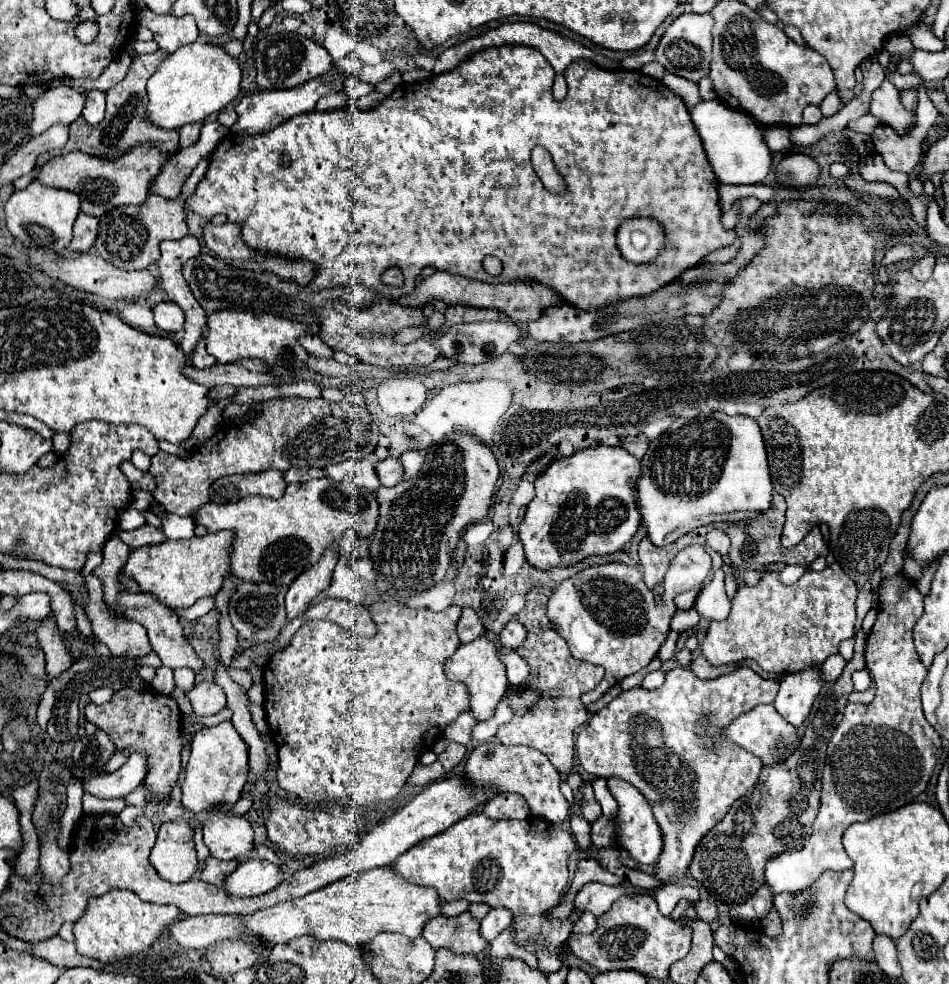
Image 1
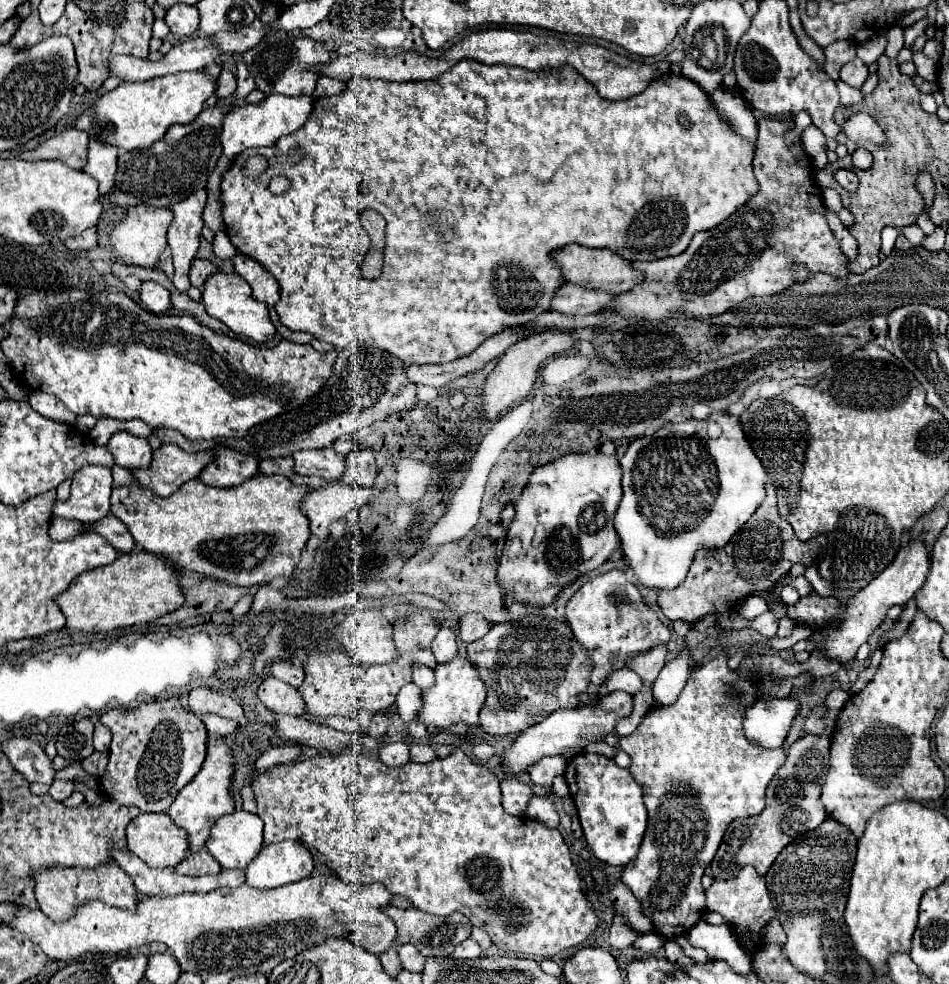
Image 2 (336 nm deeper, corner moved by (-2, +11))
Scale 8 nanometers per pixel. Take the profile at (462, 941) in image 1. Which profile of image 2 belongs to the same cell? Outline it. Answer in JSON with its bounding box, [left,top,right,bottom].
[383,905,471,957]

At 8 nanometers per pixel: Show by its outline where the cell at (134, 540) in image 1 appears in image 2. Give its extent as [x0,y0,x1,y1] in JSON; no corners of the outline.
[93,515,135,553]

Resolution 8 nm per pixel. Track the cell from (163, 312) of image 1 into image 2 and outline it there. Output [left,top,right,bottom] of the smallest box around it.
[139,281,171,315]

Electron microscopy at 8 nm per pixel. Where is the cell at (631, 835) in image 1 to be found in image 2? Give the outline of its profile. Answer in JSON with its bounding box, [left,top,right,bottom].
[565,753,647,865]

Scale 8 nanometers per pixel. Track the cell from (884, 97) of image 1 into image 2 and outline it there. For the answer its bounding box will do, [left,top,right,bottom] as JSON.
[841,59,869,89]

